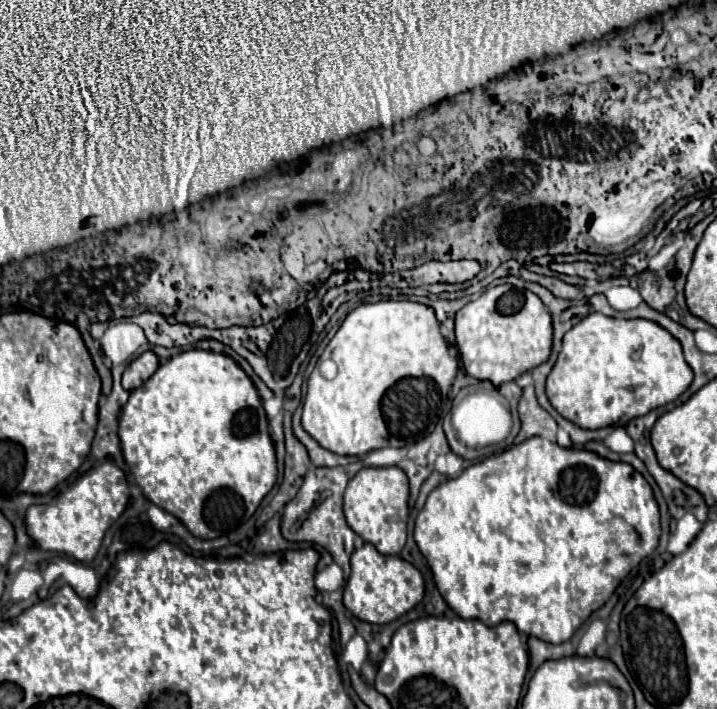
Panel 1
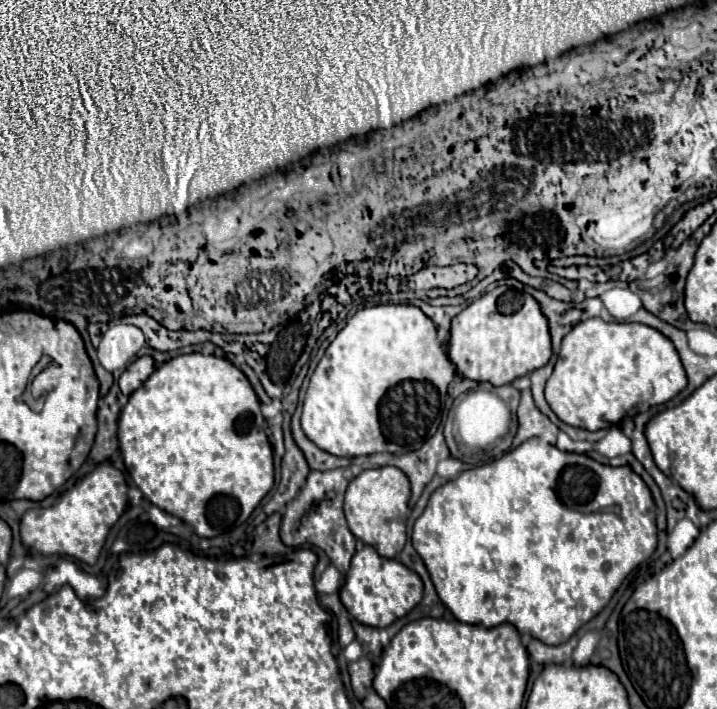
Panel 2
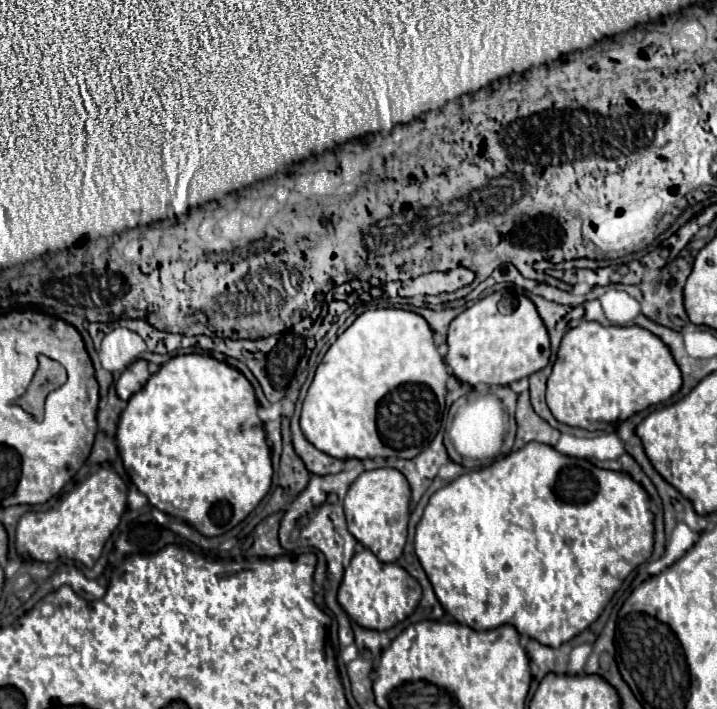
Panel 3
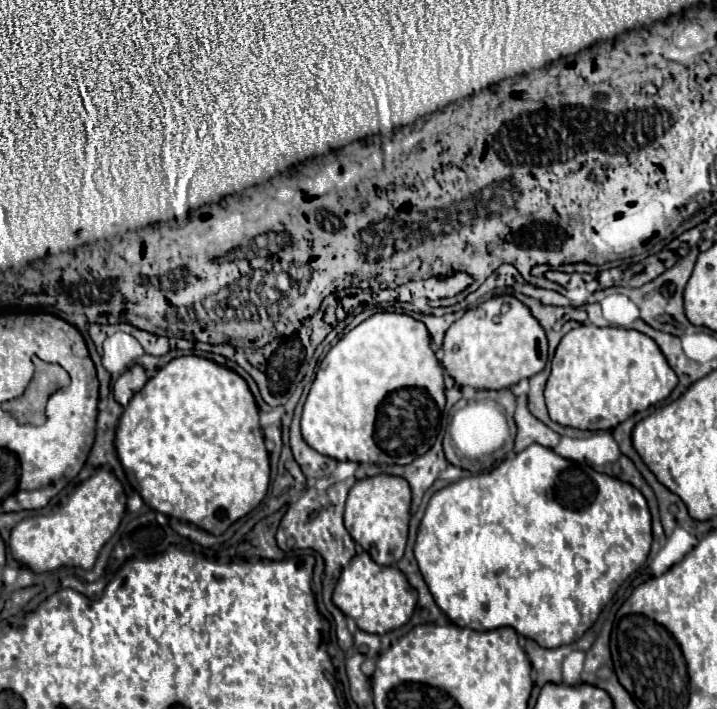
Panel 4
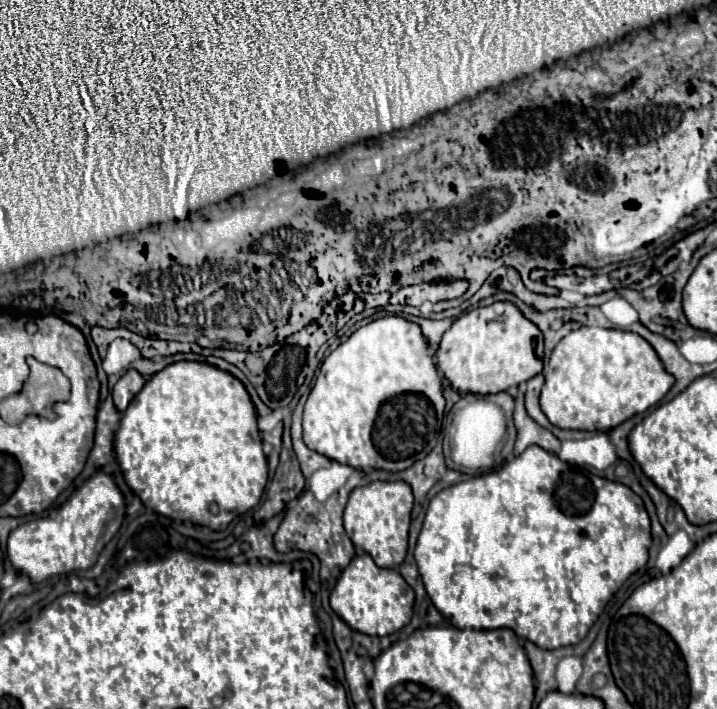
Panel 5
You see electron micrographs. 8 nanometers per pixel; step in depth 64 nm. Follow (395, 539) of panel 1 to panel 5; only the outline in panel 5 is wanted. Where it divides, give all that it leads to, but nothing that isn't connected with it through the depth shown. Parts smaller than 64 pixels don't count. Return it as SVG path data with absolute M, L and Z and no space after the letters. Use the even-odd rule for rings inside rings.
M372 482L354 488L344 510L344 528L354 546L372 556L380 568L398 568L408 552L408 526L414 496L406 482Z

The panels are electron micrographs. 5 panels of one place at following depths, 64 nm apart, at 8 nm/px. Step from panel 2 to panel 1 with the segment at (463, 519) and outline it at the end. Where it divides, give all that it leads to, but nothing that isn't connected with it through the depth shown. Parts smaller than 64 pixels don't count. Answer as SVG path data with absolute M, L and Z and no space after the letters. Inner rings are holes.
M538 436L528 438L520 444L504 450L498 456L486 458L480 464L472 464L458 478L446 480L440 486L436 486L430 492L426 506L418 514L416 526L414 526L414 540L434 574L436 588L442 594L442 598L446 600L446 604L460 618L482 620L488 626L496 626L496 624L508 620L508 622L514 622L520 632L524 632L528 636L536 636L536 638L550 642L550 644L562 644L562 642L570 640L570 636L590 618L590 614L608 602L608 598L618 588L618 584L626 578L626 574L656 550L658 538L660 538L658 504L654 500L650 484L642 478L640 472L636 472L630 464L602 460L588 450L560 448L558 444L542 440Z

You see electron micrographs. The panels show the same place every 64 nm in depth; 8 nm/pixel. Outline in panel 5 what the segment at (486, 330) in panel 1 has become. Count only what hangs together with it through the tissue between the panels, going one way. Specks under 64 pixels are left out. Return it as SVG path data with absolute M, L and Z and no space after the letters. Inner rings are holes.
M496 302L466 312L450 326L448 332L444 332L436 354L436 364L456 392L496 394L540 374L542 350L542 332L526 320L514 304Z

